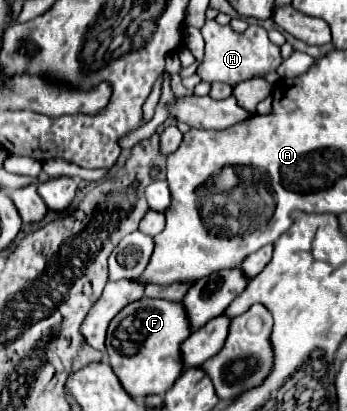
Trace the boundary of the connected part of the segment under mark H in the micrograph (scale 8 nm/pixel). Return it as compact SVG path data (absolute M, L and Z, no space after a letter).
M205 20L201 34L205 40L205 58L197 68L197 74L205 82L227 82L229 86L237 86L241 80L277 72L283 62L281 48L267 38L267 30L261 26L249 26L243 34L235 34L231 26L221 26L215 20Z

